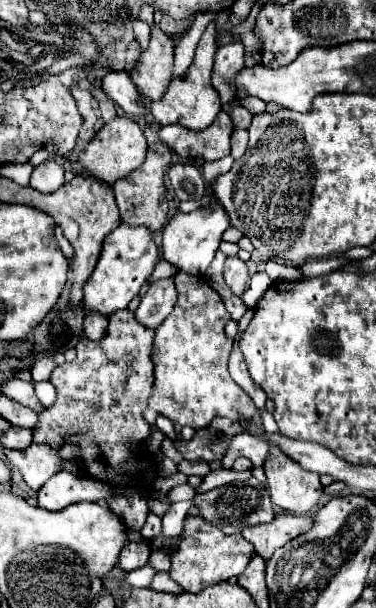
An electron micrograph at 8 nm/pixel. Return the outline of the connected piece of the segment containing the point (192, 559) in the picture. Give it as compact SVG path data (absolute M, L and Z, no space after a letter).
M186 516L178 548L170 554L170 576L186 592L202 592L208 586L236 580L236 576L248 566L252 554L254 546L248 540L244 540L242 534L226 536L214 524L206 522L202 516Z

